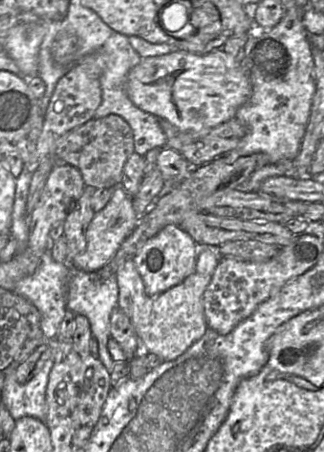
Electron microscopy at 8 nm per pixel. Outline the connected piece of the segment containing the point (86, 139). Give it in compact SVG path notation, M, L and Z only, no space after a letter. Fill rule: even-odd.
M109 115L101 119L93 118L84 125L75 128L61 136L53 146L52 153L47 156L33 172L25 209L25 213L29 218L29 226L33 210L40 198L46 180L54 166L59 164L67 164L77 168L83 177L86 188L91 188L93 190L100 188L114 189L120 186L124 165L133 153L134 138L132 129L129 124L118 115Z

